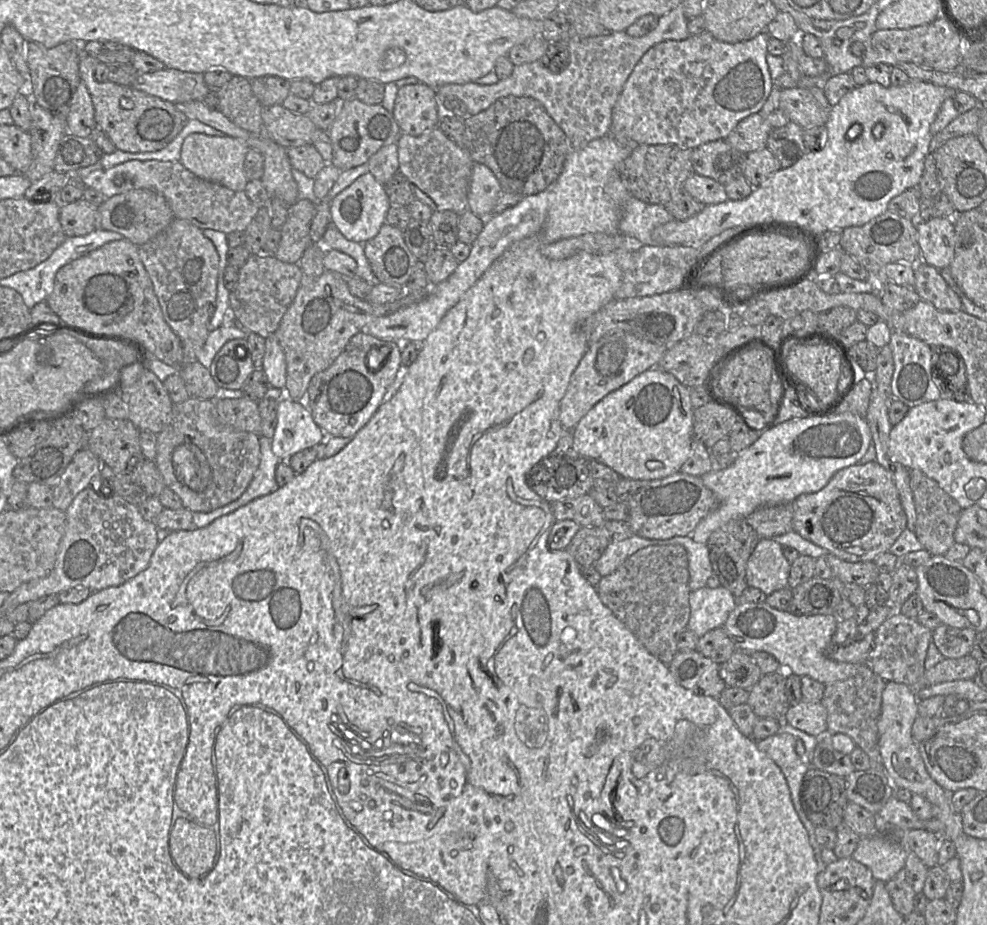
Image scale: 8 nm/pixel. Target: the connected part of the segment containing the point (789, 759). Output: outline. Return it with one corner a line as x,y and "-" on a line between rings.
779,731
775,735
757,741
756,745
760,751
768,755
778,765
784,774
794,809
808,832
809,843
813,848
815,858
821,868
826,866
820,858
822,846
816,841
814,834
816,826
807,818
800,802
801,785
810,765
795,751
796,737

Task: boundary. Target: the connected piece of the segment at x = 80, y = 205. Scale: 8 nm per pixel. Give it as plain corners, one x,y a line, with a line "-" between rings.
83,198
62,204
59,221
66,237
81,236
98,229
98,206

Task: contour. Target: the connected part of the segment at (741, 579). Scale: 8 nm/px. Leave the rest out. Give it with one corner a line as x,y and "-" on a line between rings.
734,518
711,533
707,540
709,559
714,574
723,587
727,588
736,599
749,587
746,580
748,560
754,551
760,537
747,523
746,518

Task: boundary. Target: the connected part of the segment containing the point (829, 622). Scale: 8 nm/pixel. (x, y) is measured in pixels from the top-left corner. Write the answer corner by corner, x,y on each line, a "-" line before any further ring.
737,601
722,627
733,641
736,650
751,653
766,651
781,665
781,670
799,677
808,676
823,684
846,680
854,676
863,664
838,662
828,657
838,618
834,615
795,615
779,611
765,602

